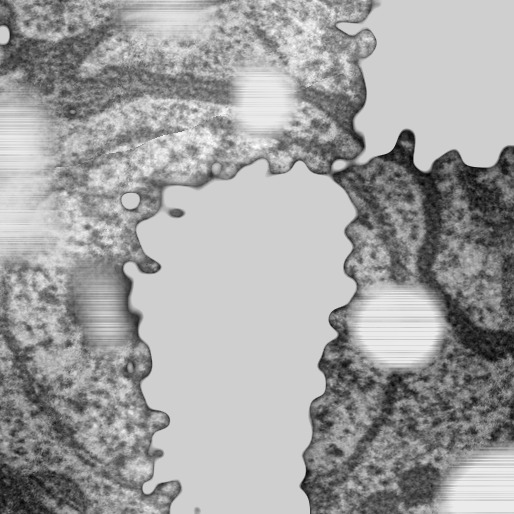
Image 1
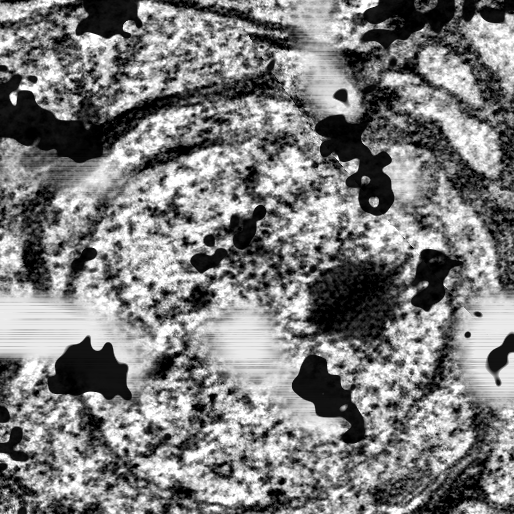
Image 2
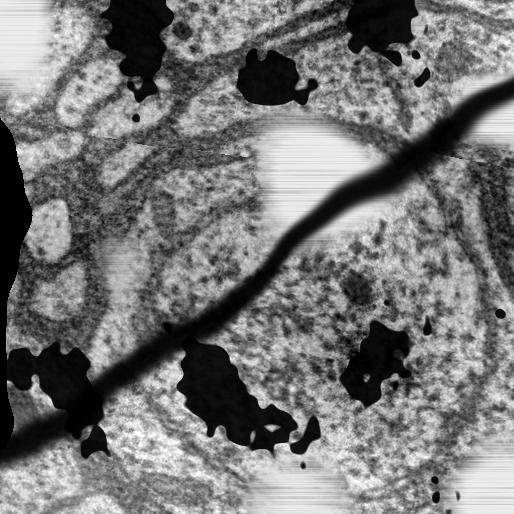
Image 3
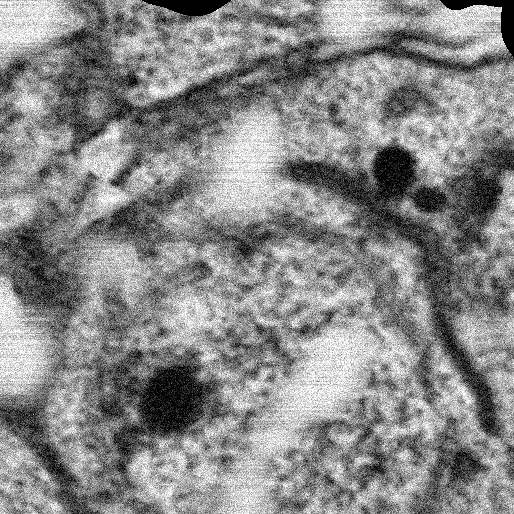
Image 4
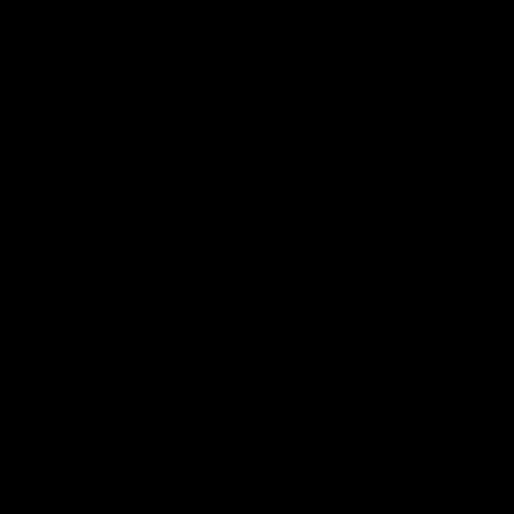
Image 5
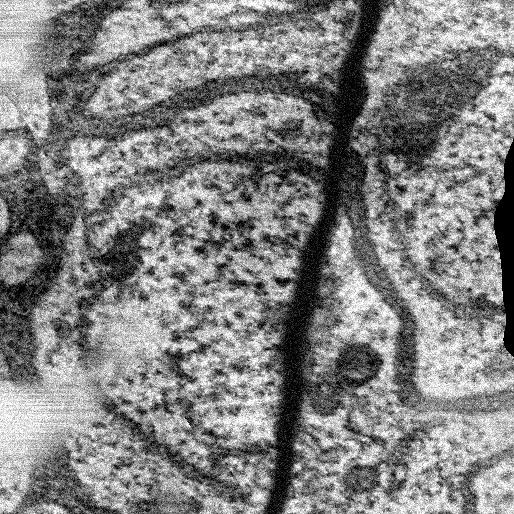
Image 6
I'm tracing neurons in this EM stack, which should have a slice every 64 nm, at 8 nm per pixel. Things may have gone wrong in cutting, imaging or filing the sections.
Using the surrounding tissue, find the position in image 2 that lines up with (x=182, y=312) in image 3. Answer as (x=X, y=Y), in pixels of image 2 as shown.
(x=400, y=260)

